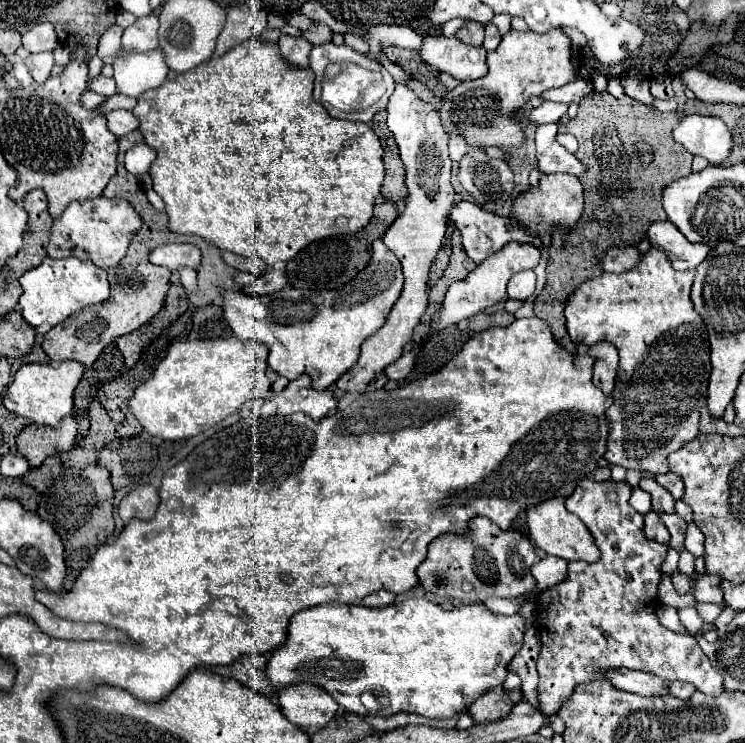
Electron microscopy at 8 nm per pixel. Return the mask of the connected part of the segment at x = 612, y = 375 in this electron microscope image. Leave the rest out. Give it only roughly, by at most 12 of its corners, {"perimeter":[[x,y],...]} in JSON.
{"perimeter":[[610,341],[588,349],[598,359],[594,385],[612,395],[618,369],[618,349]]}

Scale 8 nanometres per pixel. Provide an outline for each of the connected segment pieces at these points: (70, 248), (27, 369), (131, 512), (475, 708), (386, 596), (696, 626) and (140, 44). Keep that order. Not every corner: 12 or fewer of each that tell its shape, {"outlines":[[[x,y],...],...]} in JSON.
{"outlines":[[[122,197],[74,201],[48,257],[116,267],[140,225]],[[76,361],[22,365],[4,407],[58,427],[84,375]],[[138,485],[120,505],[118,515],[148,521],[158,509],[158,491]],[[492,689],[468,707],[474,723],[494,723],[512,711],[504,689]],[[376,591],[362,599],[366,607],[388,607],[394,593]],[[696,607],[680,609],[680,621],[690,633],[702,629]],[[142,17],[122,35],[122,51],[158,47],[158,17]]]}

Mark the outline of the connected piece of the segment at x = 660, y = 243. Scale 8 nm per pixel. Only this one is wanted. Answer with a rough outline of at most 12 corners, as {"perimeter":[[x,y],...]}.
{"perimeter":[[670,221],[646,237],[676,271],[696,269],[710,251],[690,243]]}

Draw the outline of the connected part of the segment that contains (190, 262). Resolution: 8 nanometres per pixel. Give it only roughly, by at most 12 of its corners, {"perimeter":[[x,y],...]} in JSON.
{"perimeter":[[186,243],[152,249],[150,263],[196,271],[200,249]]}

